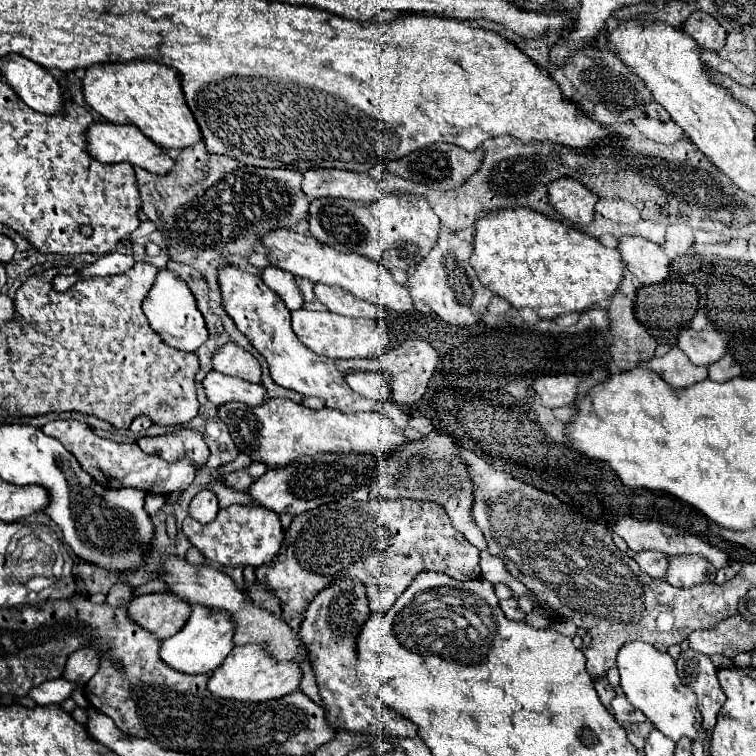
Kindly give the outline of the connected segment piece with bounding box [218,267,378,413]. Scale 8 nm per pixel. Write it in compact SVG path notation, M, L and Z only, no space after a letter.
M224 267L224 269L220 269L218 279L220 279L220 287L222 287L224 309L234 319L236 327L266 357L270 375L278 385L282 385L286 389L294 389L296 393L302 393L308 397L320 397L326 401L326 405L330 409L338 409L338 411L346 411L346 413L378 409L376 401L370 401L370 399L354 393L348 387L348 383L344 381L346 373L338 367L338 361L334 361L334 363L330 363L330 359L324 361L324 357L312 353L308 347L304 347L300 343L300 339L296 337L296 333L292 331L292 325L290 325L290 311L286 309L282 299L278 299L278 295L274 295L274 291L270 291L260 281L260 277L250 275L238 267Z

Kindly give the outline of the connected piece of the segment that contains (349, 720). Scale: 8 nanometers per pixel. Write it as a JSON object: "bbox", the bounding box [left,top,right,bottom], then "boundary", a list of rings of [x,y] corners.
{"bbox":[300,579,418,739],"boundary":[[[342,579],[334,587],[320,591],[318,597],[314,599],[314,603],[310,603],[306,609],[306,619],[302,623],[300,637],[306,643],[308,653],[310,653],[310,665],[316,675],[320,697],[322,697],[324,707],[328,711],[328,723],[334,731],[350,731],[350,733],[360,733],[360,735],[364,735],[364,733],[390,735],[390,737],[400,737],[400,739],[402,737],[416,737],[418,727],[414,727],[414,723],[410,723],[410,719],[398,715],[396,711],[390,711],[380,699],[372,699],[372,695],[360,687],[360,681],[356,677],[356,663],[358,663],[356,641],[358,641],[360,629],[368,617],[370,617],[370,607],[366,603],[366,591],[362,589],[362,585],[358,581],[352,581],[352,579]]]}

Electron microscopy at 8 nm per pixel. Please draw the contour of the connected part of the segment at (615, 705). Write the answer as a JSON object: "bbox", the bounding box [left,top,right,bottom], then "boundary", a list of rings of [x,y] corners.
{"bbox":[610,695,654,751],"boundary":[[[618,695],[612,699],[610,709],[614,711],[614,717],[618,721],[618,725],[626,731],[628,741],[642,751],[644,747],[644,739],[646,735],[654,729],[654,725],[646,719],[646,715],[642,715],[642,711],[638,711],[636,707],[630,705],[630,701],[624,695]]]}

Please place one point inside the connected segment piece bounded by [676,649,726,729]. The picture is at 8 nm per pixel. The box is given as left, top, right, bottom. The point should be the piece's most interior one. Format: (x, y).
(696, 670)

